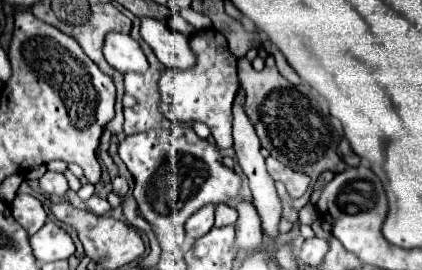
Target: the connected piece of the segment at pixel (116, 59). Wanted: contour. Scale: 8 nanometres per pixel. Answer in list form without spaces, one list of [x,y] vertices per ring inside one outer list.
[[[111,32],[105,38],[105,60],[119,72],[139,72],[143,74],[149,68],[149,62],[141,46],[127,34]]]

